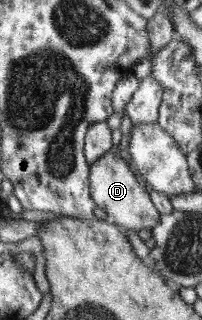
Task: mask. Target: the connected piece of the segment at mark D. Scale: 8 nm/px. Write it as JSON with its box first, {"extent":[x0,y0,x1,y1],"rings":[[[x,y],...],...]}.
{"extent":[89,148,161,233],"rings":[[[117,148],[93,162],[92,176],[89,179],[92,180],[93,200],[108,214],[110,221],[123,230],[135,230],[138,233],[143,228],[151,229],[160,223],[161,214],[153,204],[148,187],[141,186],[137,181],[129,164],[117,153]]]}

